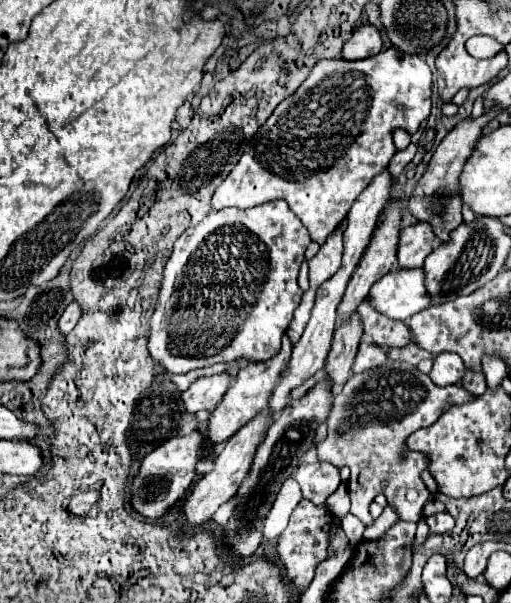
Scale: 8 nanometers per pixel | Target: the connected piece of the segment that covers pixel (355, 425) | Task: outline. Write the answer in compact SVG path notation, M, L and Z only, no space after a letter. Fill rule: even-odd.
M386 362L378 368L372 368L370 372L354 374L344 384L342 392L334 398L332 412L328 416L328 438L318 444L320 460L332 462L336 466L350 466L352 470L352 514L370 526L368 506L374 502L376 494L384 494L388 500L402 500L402 520L418 522L422 518L422 506L430 496L430 490L420 478L420 472L428 468L428 460L424 454L410 450L406 446L406 438L422 426L432 426L450 406L466 404L472 400L476 400L476 396L470 396L462 384L450 384L442 388L434 384L428 374L422 374L416 370L416 366L406 362Z

